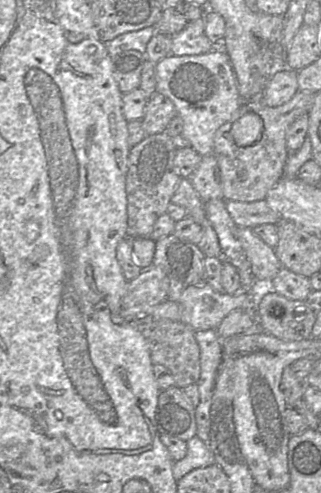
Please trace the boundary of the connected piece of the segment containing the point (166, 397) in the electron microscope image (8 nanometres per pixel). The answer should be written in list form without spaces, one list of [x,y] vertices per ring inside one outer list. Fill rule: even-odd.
[[[172,386],[158,396],[156,427],[160,435],[174,436],[183,441],[196,436],[195,406],[183,389]]]

